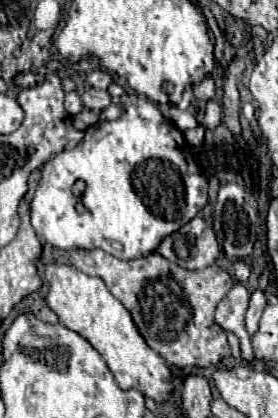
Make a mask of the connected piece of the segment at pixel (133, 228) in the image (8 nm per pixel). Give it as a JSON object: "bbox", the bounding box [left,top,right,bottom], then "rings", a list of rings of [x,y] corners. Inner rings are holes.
{"bbox":[30,94,208,260],"rings":[[[122,94],[118,104],[124,108],[118,120],[90,126],[76,148],[52,156],[52,160],[48,160],[42,168],[42,180],[30,204],[30,220],[40,240],[54,248],[100,248],[120,260],[142,258],[154,252],[162,238],[192,220],[208,202],[208,178],[200,174],[196,162],[182,152],[174,138],[174,126],[160,114],[156,104],[138,94]],[[76,180],[86,182],[86,190],[80,196],[72,192]],[[78,202],[84,204],[84,214],[76,212]]]}

